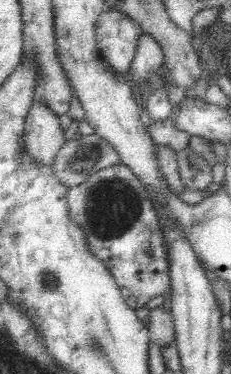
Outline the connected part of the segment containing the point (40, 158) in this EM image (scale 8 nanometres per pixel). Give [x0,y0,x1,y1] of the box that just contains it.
[22,103,65,166]

